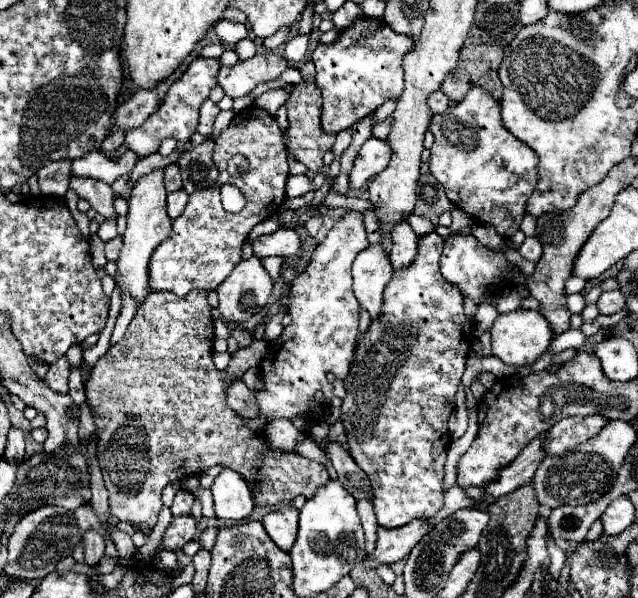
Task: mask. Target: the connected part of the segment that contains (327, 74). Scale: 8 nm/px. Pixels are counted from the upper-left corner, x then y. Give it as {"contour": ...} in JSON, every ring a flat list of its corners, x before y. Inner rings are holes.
{"contour":[[365,18,341,32,333,44,319,44,313,50,317,68,315,84,323,94,321,124,327,134,351,128,369,112,375,112,385,100,399,98,403,92,403,56,411,50,411,38,391,32,379,18]]}

